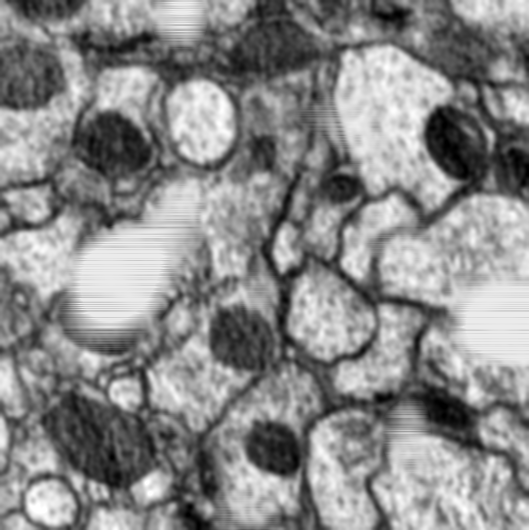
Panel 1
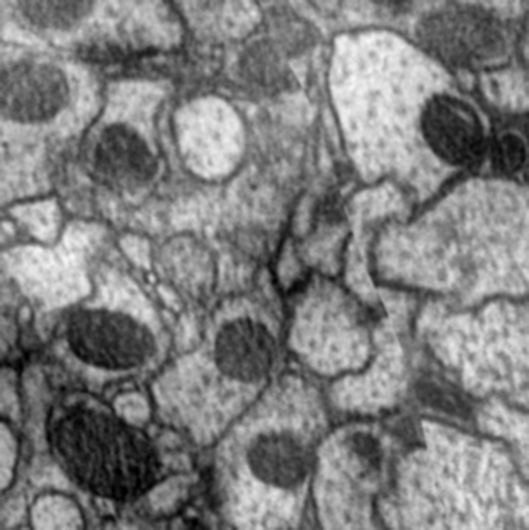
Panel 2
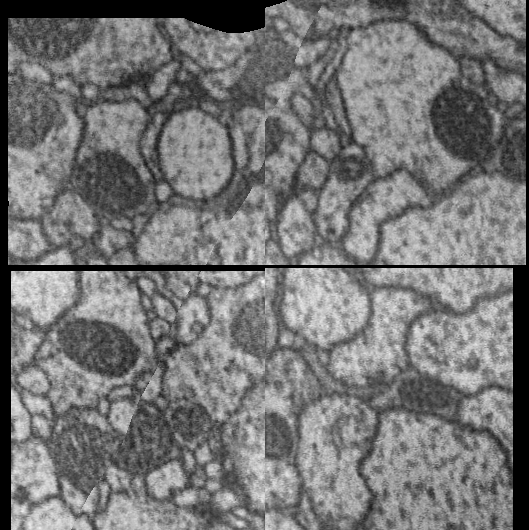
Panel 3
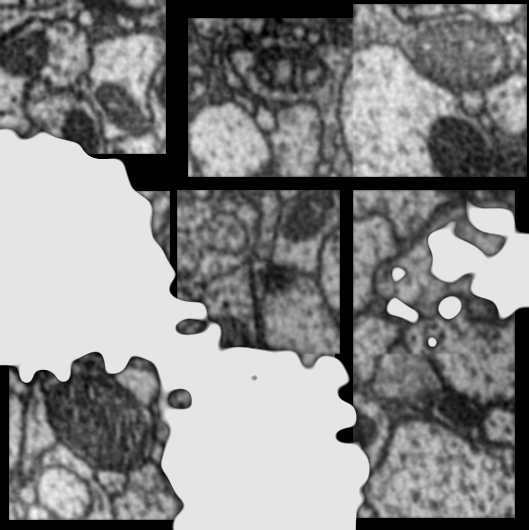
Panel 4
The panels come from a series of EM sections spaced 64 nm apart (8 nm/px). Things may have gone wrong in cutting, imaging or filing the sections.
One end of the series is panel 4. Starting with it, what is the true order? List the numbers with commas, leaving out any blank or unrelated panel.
4, 2, 1, 3

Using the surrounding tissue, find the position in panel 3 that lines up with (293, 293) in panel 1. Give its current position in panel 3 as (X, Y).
(286, 278)

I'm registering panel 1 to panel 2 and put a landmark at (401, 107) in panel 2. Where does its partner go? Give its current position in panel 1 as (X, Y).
(406, 122)

